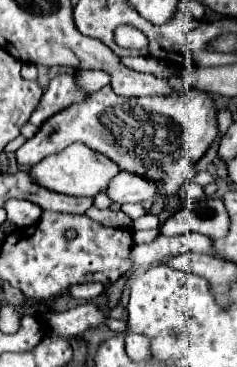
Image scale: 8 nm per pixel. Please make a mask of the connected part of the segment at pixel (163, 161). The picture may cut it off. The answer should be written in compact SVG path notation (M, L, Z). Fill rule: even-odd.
M109 85L89 95L85 101L75 103L43 123L35 137L31 137L19 151L17 161L35 165L43 157L63 151L71 143L83 143L89 149L109 157L121 171L145 177L159 183L159 197L175 195L173 167L185 159L193 167L217 137L217 107L215 101L195 89L185 87L177 95L151 95L151 97L119 97Z

